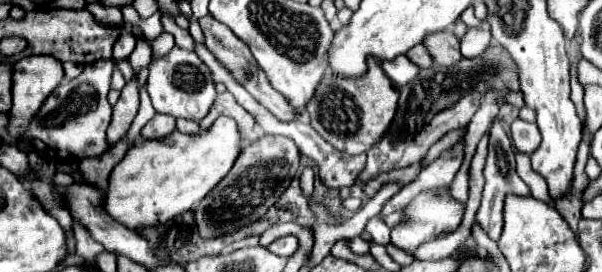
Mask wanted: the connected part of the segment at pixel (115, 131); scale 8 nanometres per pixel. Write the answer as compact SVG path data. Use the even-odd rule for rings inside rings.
M134 75L126 87L120 93L118 103L114 105L114 113L112 113L112 123L108 129L108 141L116 143L120 137L124 137L130 129L132 119L138 113L138 77Z

